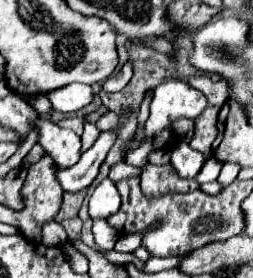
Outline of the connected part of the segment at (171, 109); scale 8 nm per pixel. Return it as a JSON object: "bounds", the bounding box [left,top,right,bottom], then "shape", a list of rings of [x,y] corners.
{"bounds":[124,80,208,166],"shape":[[[168,80],[168,82],[162,82],[162,84],[154,90],[154,100],[152,100],[152,104],[150,104],[150,116],[148,116],[148,120],[146,120],[146,122],[138,128],[138,132],[136,132],[136,142],[138,142],[138,146],[132,148],[132,150],[126,154],[124,160],[126,160],[128,164],[132,164],[132,166],[146,166],[150,152],[160,150],[160,148],[164,148],[164,146],[168,146],[168,144],[170,144],[170,148],[176,148],[178,142],[180,142],[180,138],[178,138],[178,134],[176,134],[176,130],[174,130],[174,122],[180,120],[180,118],[194,120],[194,118],[198,118],[206,108],[208,108],[206,96],[204,96],[200,90],[188,86],[184,80]]]}

